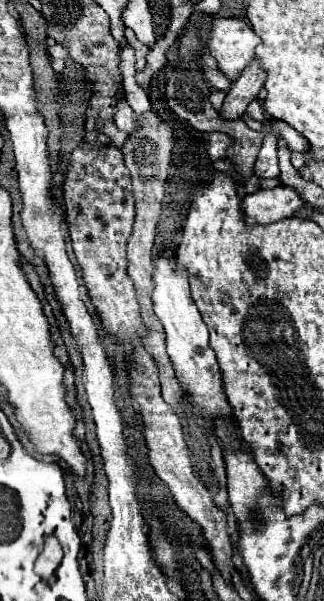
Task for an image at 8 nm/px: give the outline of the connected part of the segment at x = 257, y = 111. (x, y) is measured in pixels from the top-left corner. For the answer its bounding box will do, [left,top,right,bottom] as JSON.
[246,99,269,124]

